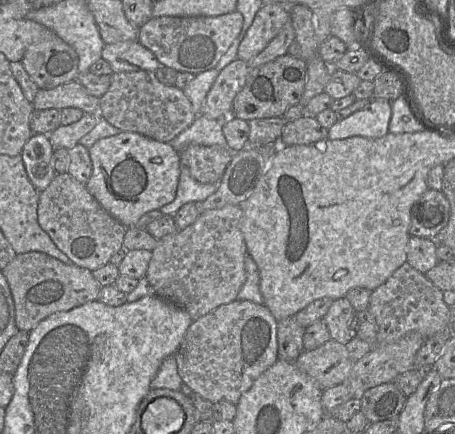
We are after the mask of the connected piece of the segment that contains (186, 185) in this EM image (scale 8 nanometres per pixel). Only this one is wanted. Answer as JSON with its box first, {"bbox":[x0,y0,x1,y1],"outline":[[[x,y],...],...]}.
{"bbox":[158,165,220,216],"outline":[[[182,165],[174,200],[158,210],[163,214],[174,216],[184,204],[202,202],[207,199],[218,189],[219,183],[220,181],[208,184],[200,183],[191,176],[189,168],[186,165]]]}

